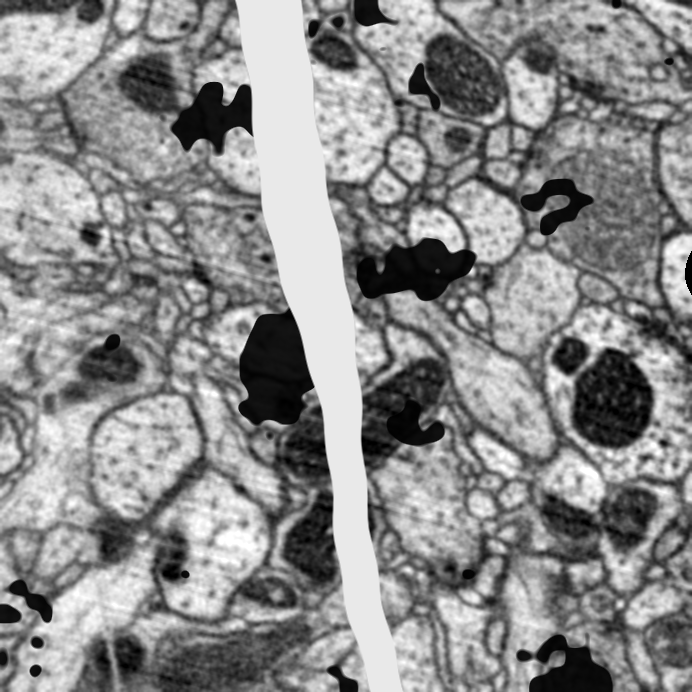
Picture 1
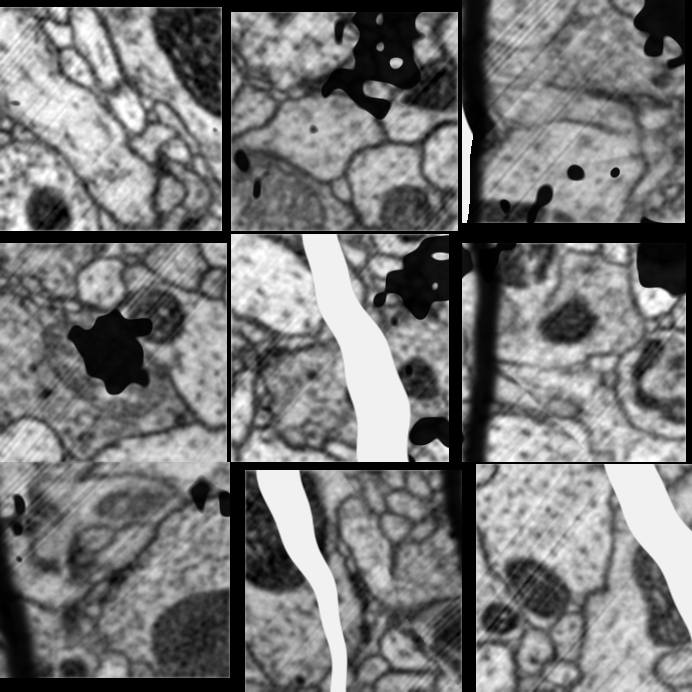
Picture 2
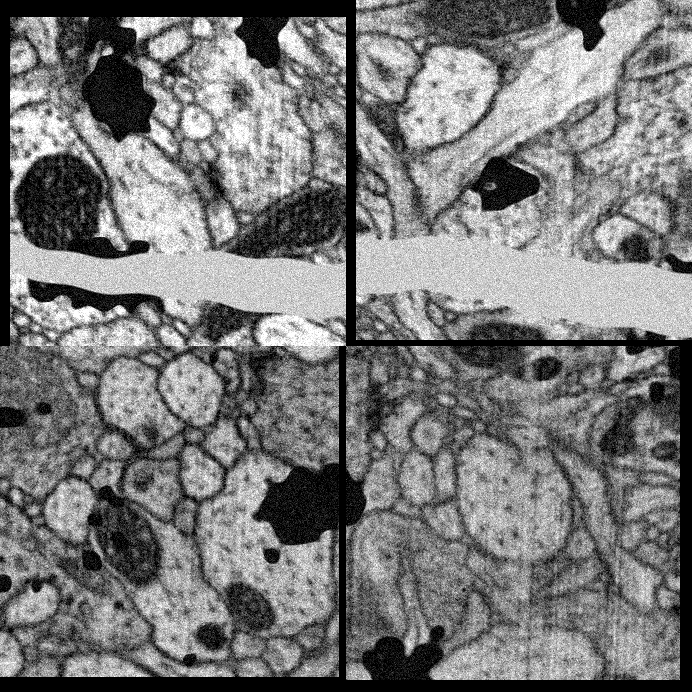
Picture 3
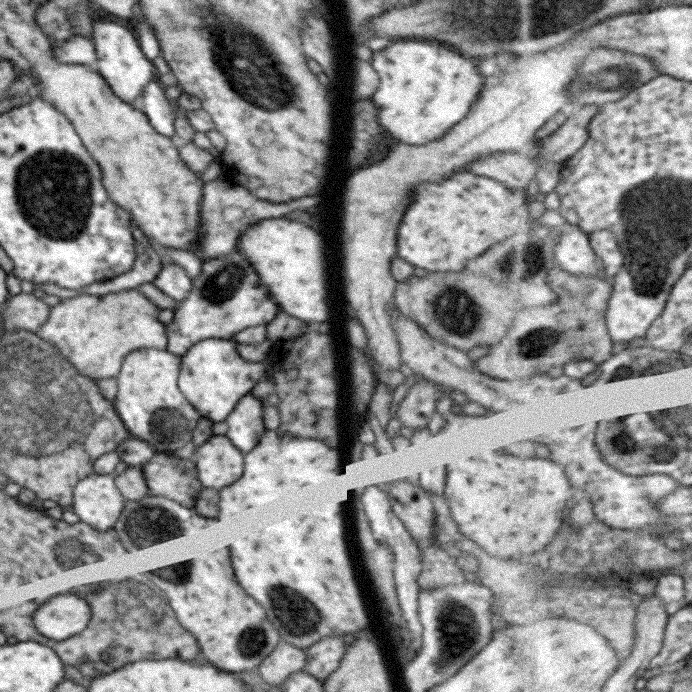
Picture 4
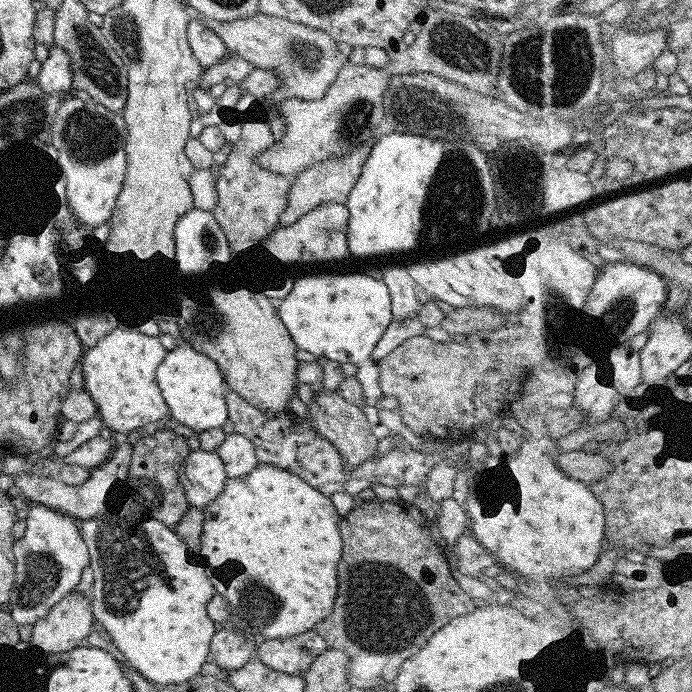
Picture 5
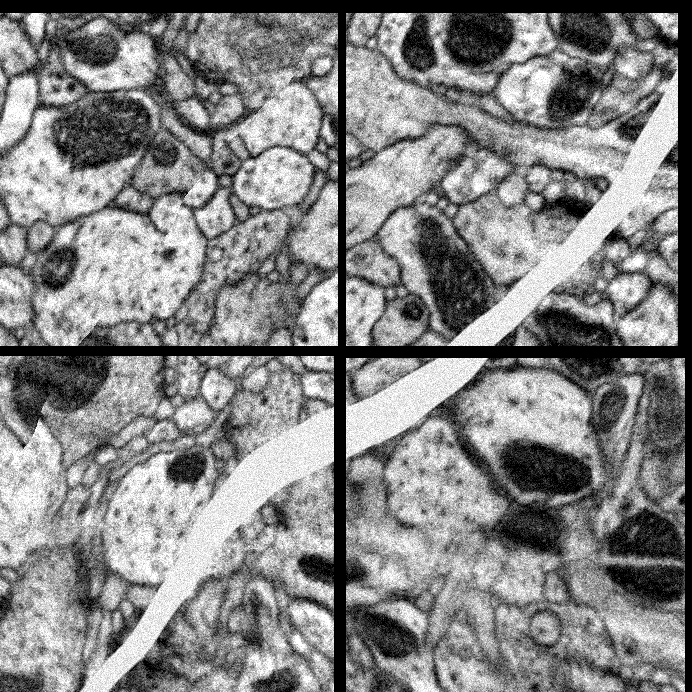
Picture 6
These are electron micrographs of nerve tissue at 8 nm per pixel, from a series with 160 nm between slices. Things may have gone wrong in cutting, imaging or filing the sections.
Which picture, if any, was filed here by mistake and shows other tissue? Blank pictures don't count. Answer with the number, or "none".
none

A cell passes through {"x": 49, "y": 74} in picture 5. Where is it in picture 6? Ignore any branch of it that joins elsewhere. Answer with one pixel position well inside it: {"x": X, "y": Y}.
{"x": 633, "y": 63}

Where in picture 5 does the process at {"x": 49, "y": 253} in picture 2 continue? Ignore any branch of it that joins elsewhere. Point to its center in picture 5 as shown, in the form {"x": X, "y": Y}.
{"x": 12, "y": 361}

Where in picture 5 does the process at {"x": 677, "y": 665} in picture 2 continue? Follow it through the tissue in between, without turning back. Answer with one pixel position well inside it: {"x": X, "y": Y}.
{"x": 325, "y": 685}

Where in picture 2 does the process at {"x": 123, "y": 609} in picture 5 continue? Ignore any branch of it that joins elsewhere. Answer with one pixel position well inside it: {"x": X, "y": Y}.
{"x": 194, "y": 335}

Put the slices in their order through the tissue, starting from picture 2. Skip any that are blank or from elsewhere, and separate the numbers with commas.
2, 4, 3, 1, 6, 5

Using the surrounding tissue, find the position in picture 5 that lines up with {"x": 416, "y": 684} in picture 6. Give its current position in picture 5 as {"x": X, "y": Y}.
{"x": 672, "y": 264}

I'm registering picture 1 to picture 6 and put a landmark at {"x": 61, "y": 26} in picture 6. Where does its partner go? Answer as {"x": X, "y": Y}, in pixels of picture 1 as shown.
{"x": 555, "y": 7}

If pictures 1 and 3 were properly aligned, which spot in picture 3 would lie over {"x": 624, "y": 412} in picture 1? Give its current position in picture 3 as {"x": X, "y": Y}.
{"x": 53, "y": 187}

